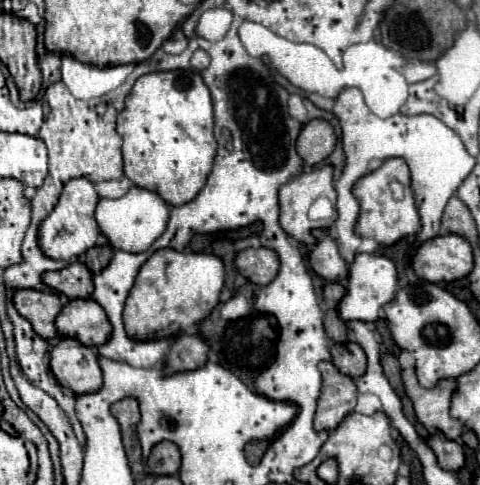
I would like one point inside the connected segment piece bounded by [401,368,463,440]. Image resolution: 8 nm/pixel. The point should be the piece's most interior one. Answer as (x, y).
(431, 406)

